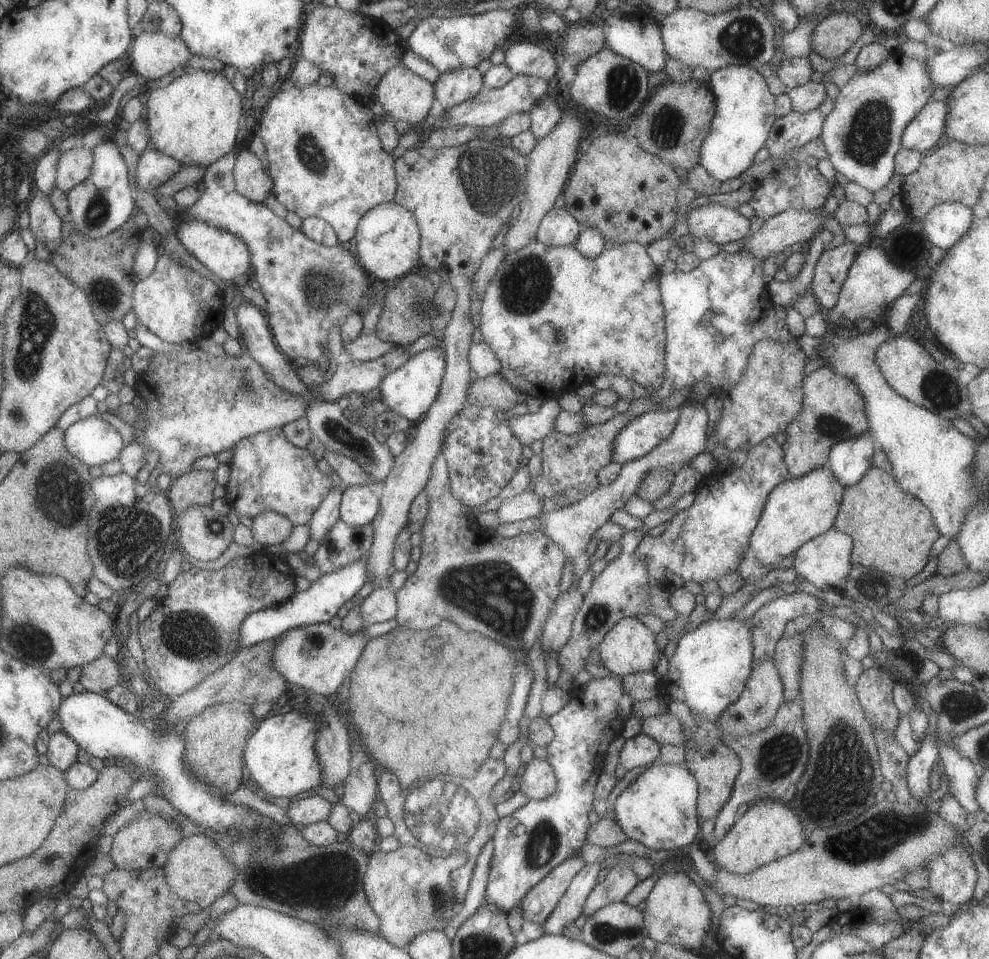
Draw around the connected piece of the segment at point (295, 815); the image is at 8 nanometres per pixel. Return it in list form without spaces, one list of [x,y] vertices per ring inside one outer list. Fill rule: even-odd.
[[[316,793],[313,796],[289,802],[285,808],[286,817],[290,820],[291,825],[302,828],[311,823],[325,821],[333,805]]]

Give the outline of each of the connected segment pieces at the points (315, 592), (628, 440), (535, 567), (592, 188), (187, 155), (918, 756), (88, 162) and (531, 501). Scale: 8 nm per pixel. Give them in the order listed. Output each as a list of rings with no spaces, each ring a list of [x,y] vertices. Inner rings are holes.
[[[366,556],[358,561],[345,565],[332,573],[322,574],[312,582],[304,592],[293,593],[281,604],[269,607],[245,617],[239,627],[239,642],[241,647],[251,646],[259,641],[271,641],[285,629],[310,625],[316,622],[329,622],[340,606],[349,600],[366,581]]]
[[[683,404],[670,411],[648,411],[633,417],[610,444],[611,462],[622,465],[645,456],[655,445],[665,440],[675,428]]]
[[[441,453],[435,456],[422,491],[428,500],[428,511],[420,527],[421,555],[416,571],[406,578],[400,589],[394,590],[397,606],[395,622],[409,630],[423,630],[443,620],[451,620],[465,632],[475,630],[511,650],[526,653],[542,632],[545,618],[561,593],[559,579],[565,559],[562,550],[541,531],[503,538],[478,526],[473,519],[474,511],[452,497],[448,466]]]
[[[620,134],[599,136],[593,138],[585,152],[575,160],[562,190],[563,208],[577,220],[581,228],[595,229],[605,240],[612,240],[615,245],[635,241],[646,246],[668,234],[676,225],[678,210],[675,198],[680,187],[679,178],[667,161],[631,144]]]
[[[187,69],[185,74],[160,88],[153,88],[143,98],[147,105],[148,140],[160,153],[182,165],[209,166],[228,152],[234,152],[237,132],[241,127],[241,96],[231,87],[221,72]]]
[[[929,734],[920,744],[919,750],[908,758],[905,769],[906,786],[913,796],[913,801],[921,803],[921,799],[929,794],[929,772],[939,760],[937,744]]]
[[[83,146],[61,153],[56,164],[56,188],[66,193],[76,184],[83,182],[89,175],[92,165],[92,152]]]
[[[526,488],[519,494],[504,499],[499,505],[491,505],[495,508],[500,523],[512,523],[528,518],[535,518],[541,513],[542,501],[532,492],[531,488]]]

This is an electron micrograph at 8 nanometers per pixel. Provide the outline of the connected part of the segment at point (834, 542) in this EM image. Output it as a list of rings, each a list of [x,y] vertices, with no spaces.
[[[834,527],[823,532],[823,534],[810,538],[796,548],[793,555],[792,566],[798,579],[805,579],[819,588],[819,590],[832,590],[835,593],[844,594],[844,586],[851,570],[852,538],[848,534],[838,531]]]

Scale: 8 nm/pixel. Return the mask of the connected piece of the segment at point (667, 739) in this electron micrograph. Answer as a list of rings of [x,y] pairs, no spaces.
[[[669,710],[664,713],[642,719],[640,732],[656,740],[659,746],[683,745],[689,739],[684,733],[684,726]]]

